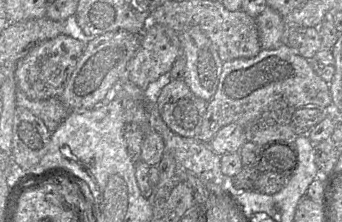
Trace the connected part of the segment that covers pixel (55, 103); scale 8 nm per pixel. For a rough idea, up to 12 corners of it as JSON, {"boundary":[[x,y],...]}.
{"boundary":[[18,88],[16,105],[53,133],[71,112],[58,97],[31,100]]}

